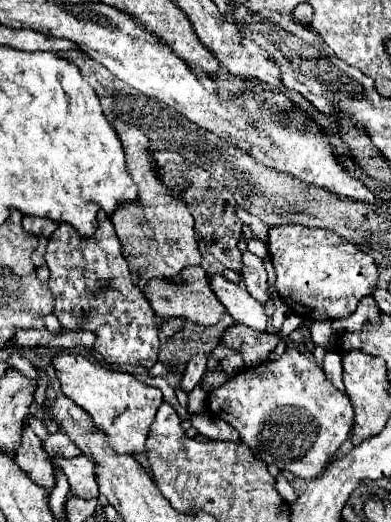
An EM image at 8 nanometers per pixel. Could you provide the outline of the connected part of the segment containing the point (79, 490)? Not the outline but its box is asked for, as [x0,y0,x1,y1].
[51,456,99,500]

